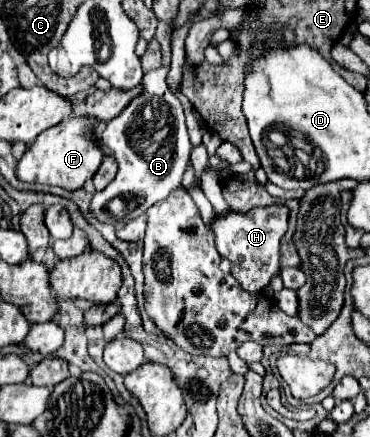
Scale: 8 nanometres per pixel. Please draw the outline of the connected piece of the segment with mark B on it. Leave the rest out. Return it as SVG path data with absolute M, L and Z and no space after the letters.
M165 63L157 71L145 73L141 81L141 93L103 127L101 137L115 153L119 171L117 177L91 199L89 211L101 223L121 227L145 213L157 201L165 199L169 191L173 191L173 187L181 187L181 177L185 173L193 147L189 143L183 107L165 81L167 73L169 63Z

